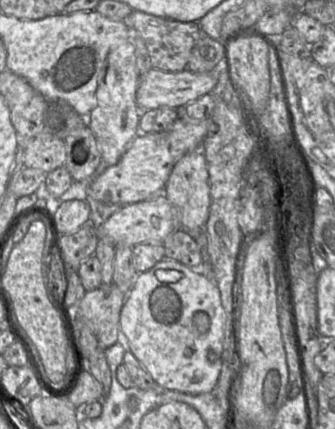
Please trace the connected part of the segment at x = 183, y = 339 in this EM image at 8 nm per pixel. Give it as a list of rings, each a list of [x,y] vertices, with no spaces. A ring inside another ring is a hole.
[[[166,257],[150,270],[138,273],[120,315],[120,329],[127,339],[127,350],[135,355],[154,381],[167,390],[191,395],[211,393],[217,384],[222,370],[224,325],[220,292],[212,277]],[[159,269],[177,270],[182,277],[177,282],[159,281],[156,276]]]

